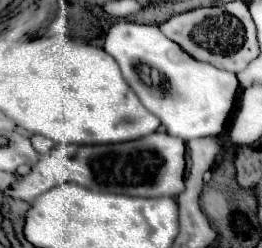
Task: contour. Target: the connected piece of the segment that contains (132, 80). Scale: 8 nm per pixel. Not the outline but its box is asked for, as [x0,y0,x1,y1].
[103,22,239,142]

